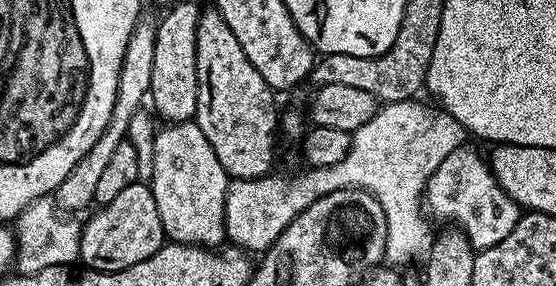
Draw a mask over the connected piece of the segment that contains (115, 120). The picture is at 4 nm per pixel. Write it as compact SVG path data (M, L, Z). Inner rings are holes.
M139 17L138 23L134 25L132 36L128 40L128 48L124 52L124 60L120 68L118 77L118 87L114 93L114 103L112 104L112 114L104 132L88 148L88 152L72 168L72 172L56 191L56 199L66 210L82 210L86 205L94 202L94 193L96 192L96 180L100 180L104 167L108 165L108 159L112 157L112 152L116 152L117 145L127 141L130 132L130 122L138 117L143 109L142 101L147 101L150 92L150 81L152 80L152 56L156 56L156 32L158 31L155 19Z

